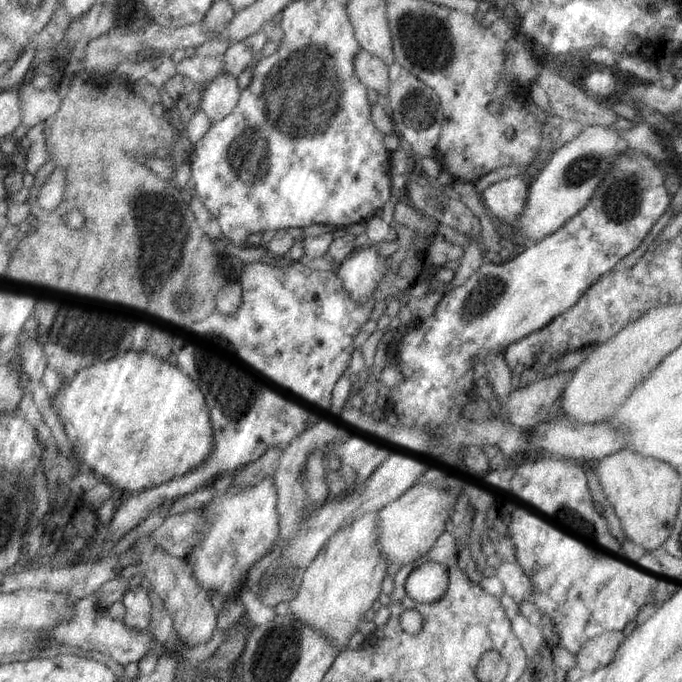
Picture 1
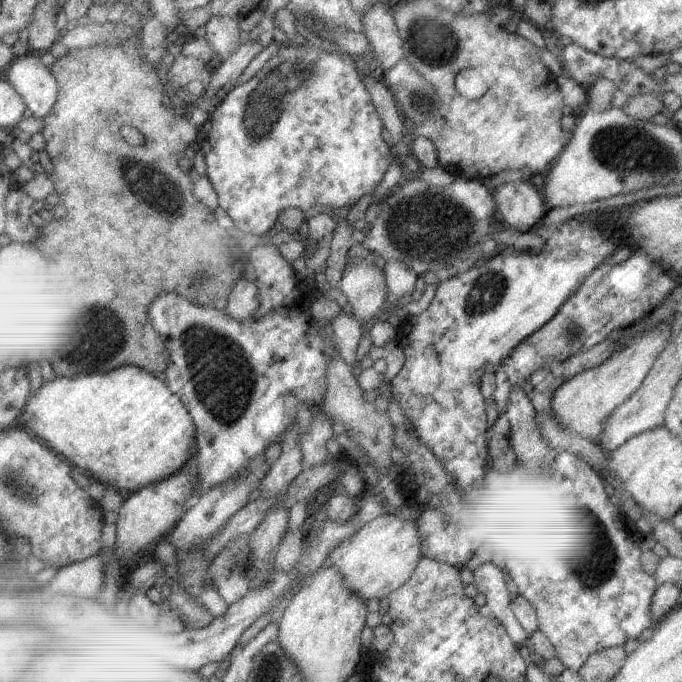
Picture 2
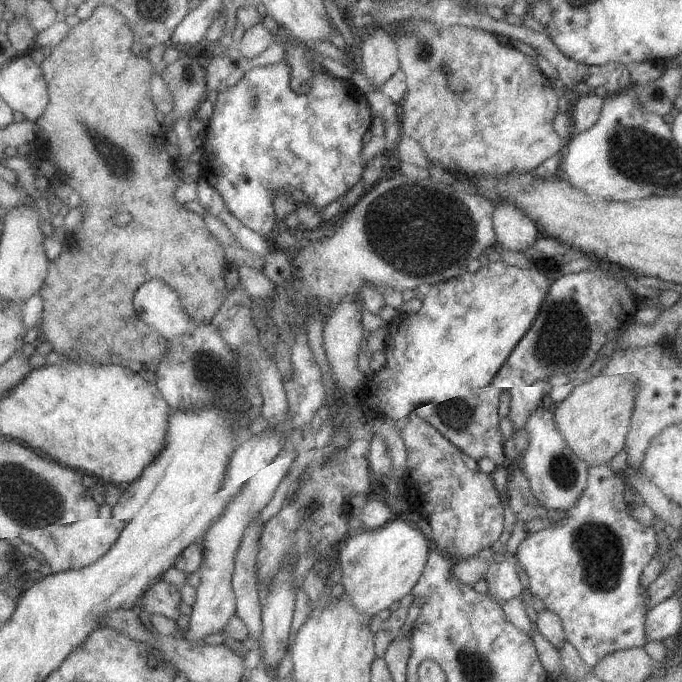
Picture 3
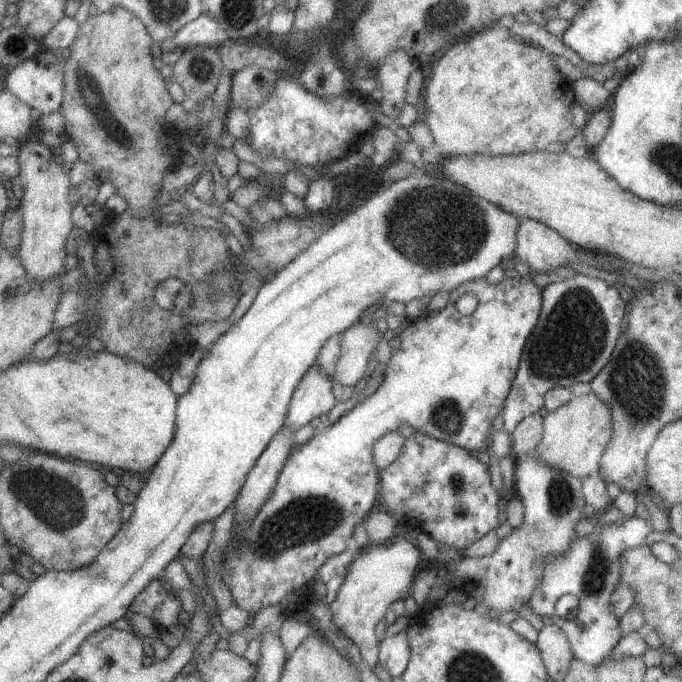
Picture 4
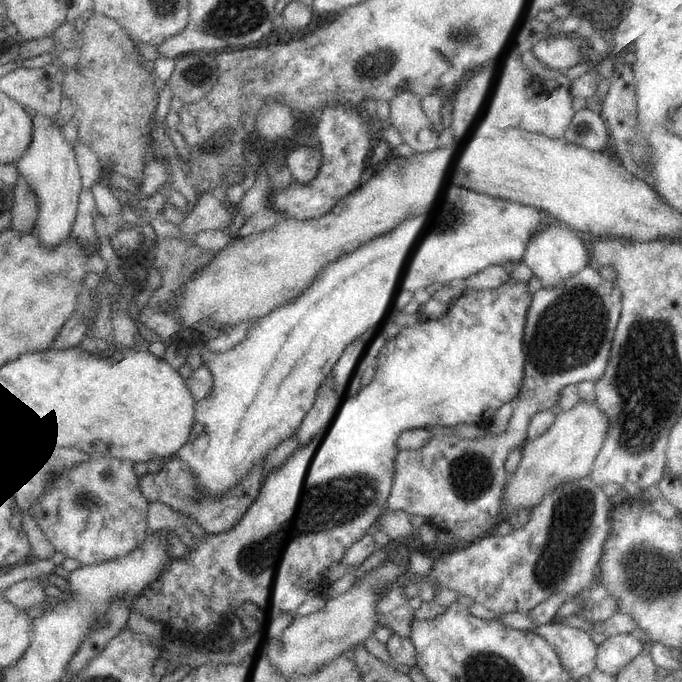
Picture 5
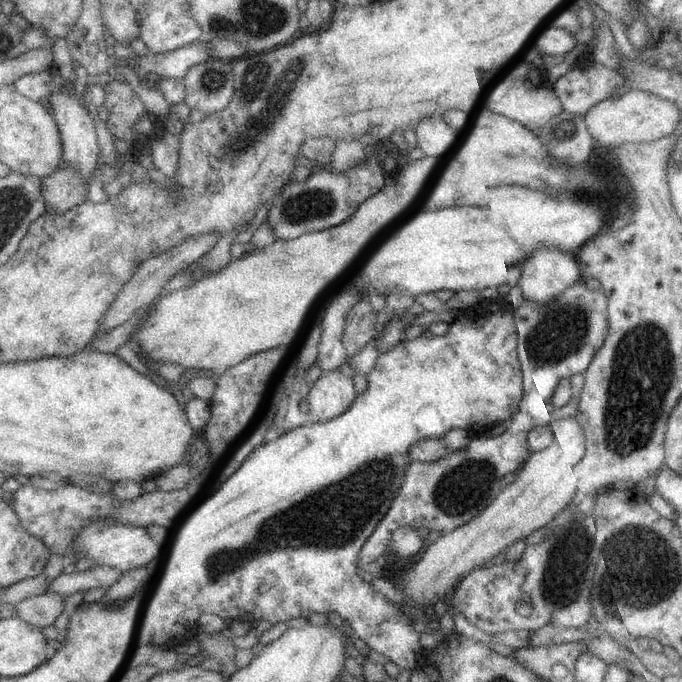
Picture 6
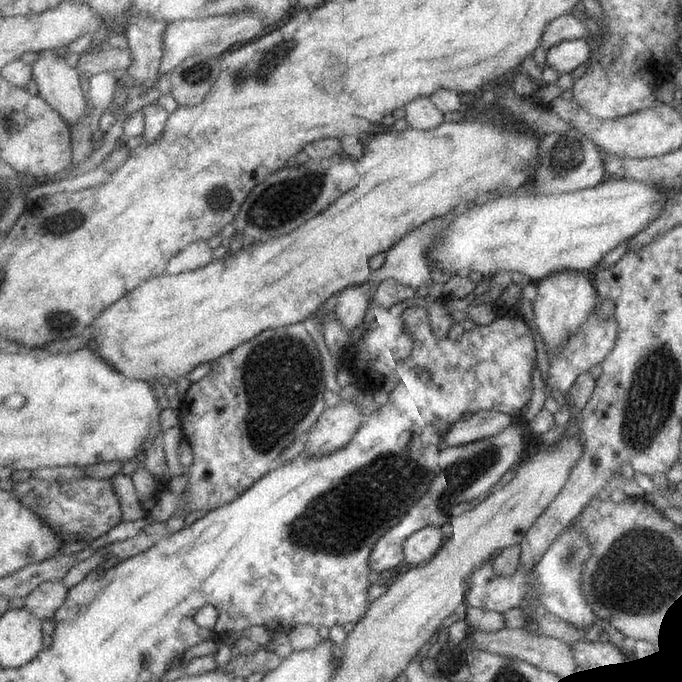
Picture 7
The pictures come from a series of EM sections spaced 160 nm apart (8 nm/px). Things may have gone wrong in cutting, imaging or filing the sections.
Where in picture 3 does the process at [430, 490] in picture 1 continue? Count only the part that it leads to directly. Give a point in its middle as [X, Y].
[378, 565]

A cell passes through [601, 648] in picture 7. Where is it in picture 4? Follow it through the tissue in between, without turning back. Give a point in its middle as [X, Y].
[556, 655]

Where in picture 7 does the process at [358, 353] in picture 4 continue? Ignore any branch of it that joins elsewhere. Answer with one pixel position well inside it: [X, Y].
[338, 426]

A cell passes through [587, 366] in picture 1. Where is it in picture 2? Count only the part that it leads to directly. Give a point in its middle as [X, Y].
[582, 404]

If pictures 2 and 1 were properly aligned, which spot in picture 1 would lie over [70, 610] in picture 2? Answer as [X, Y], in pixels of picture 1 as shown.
[73, 601]

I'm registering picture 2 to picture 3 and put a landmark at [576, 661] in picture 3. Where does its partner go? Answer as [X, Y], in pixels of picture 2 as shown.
[564, 664]

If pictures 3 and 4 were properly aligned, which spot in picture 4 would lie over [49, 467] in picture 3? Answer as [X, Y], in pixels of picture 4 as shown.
[61, 464]

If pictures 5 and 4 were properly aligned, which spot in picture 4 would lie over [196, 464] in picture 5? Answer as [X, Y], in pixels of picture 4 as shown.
[177, 468]

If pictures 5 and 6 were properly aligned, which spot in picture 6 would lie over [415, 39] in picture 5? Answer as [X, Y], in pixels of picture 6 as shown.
[426, 45]

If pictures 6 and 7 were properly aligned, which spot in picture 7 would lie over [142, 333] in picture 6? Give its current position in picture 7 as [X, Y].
[127, 324]

